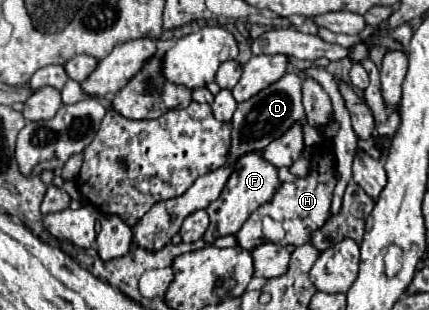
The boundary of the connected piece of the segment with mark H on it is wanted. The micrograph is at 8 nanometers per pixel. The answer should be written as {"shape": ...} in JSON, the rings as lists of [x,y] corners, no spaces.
{"shape":[[[323,139],[321,143],[311,147],[311,169],[305,177],[299,177],[293,183],[281,183],[281,187],[277,189],[277,193],[273,195],[271,201],[263,203],[257,211],[251,213],[251,217],[245,221],[245,225],[235,233],[239,247],[251,251],[257,245],[265,243],[265,237],[261,233],[261,217],[269,215],[275,221],[283,221],[285,227],[285,239],[281,241],[281,245],[305,245],[309,243],[309,235],[313,235],[313,231],[321,229],[325,225],[325,221],[329,219],[329,207],[331,207],[331,197],[333,197],[333,189],[339,181],[339,173],[337,173],[337,161],[335,161],[335,153],[333,153],[333,141],[331,139]]]}

